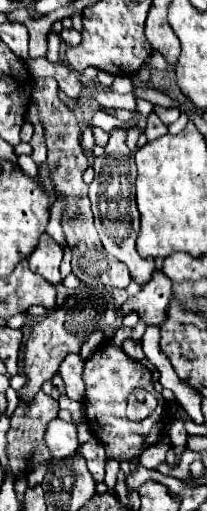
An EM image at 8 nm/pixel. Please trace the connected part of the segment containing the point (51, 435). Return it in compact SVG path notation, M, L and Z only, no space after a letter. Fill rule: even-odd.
M62 419L50 421L48 431L46 431L46 443L48 443L50 453L56 459L74 457L80 449L80 443L76 439L76 425Z

